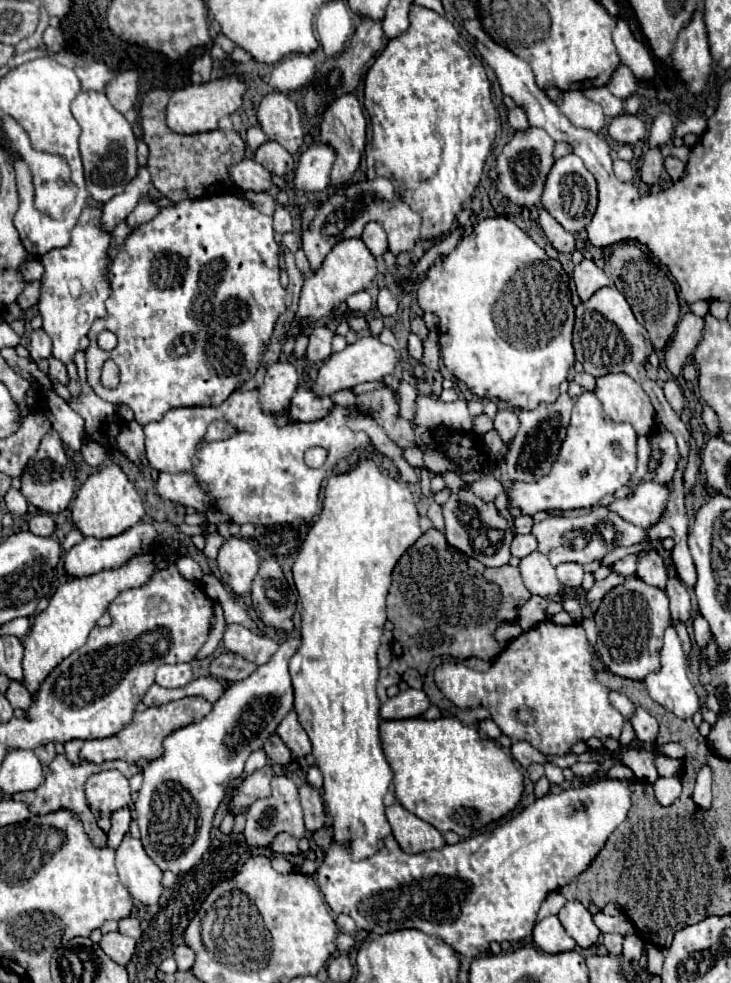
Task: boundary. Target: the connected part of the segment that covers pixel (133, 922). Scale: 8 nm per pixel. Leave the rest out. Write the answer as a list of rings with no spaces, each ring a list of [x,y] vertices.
[[[132,916],[122,918],[118,932],[126,934],[126,936],[130,936],[130,938],[140,938],[140,934],[142,934],[142,930],[140,930],[140,920],[138,920],[138,918],[132,918]]]

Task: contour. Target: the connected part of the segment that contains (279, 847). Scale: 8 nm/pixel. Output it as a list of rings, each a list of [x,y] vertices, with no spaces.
[[[280,832],[270,848],[274,850],[274,854],[298,854],[298,840],[286,832]]]

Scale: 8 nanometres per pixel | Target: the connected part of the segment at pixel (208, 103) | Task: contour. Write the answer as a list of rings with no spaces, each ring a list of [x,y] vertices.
[[[222,78],[222,80],[216,80],[216,82],[176,90],[172,94],[168,106],[166,106],[168,128],[172,128],[172,132],[180,132],[180,134],[216,130],[220,118],[230,116],[232,112],[240,110],[244,92],[246,92],[246,84],[238,78]]]

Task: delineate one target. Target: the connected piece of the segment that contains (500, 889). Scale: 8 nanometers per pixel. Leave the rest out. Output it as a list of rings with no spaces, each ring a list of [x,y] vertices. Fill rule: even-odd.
[[[600,780],[582,788],[562,790],[556,796],[546,794],[492,832],[482,832],[460,840],[454,846],[444,846],[442,850],[406,854],[390,836],[380,852],[360,862],[352,862],[350,852],[344,846],[332,844],[318,868],[316,880],[328,906],[336,914],[348,914],[358,930],[384,934],[402,928],[418,928],[426,934],[440,936],[460,956],[476,958],[490,942],[514,942],[528,936],[536,924],[536,914],[544,898],[570,884],[588,868],[588,864],[592,864],[614,828],[624,822],[628,810],[630,782]]]

